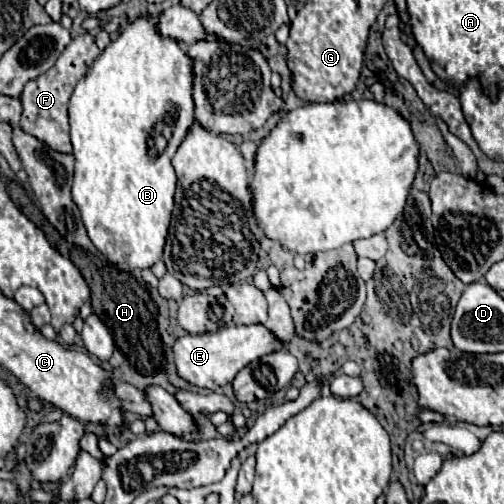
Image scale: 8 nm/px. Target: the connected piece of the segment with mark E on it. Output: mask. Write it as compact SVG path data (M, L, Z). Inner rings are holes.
M247 325L247 327L221 327L215 333L179 337L173 345L173 355L177 375L181 379L203 389L213 389L215 385L231 383L237 371L243 369L247 363L263 355L269 355L277 349L283 349L283 343L279 343L271 335L271 331L267 331L265 325Z

